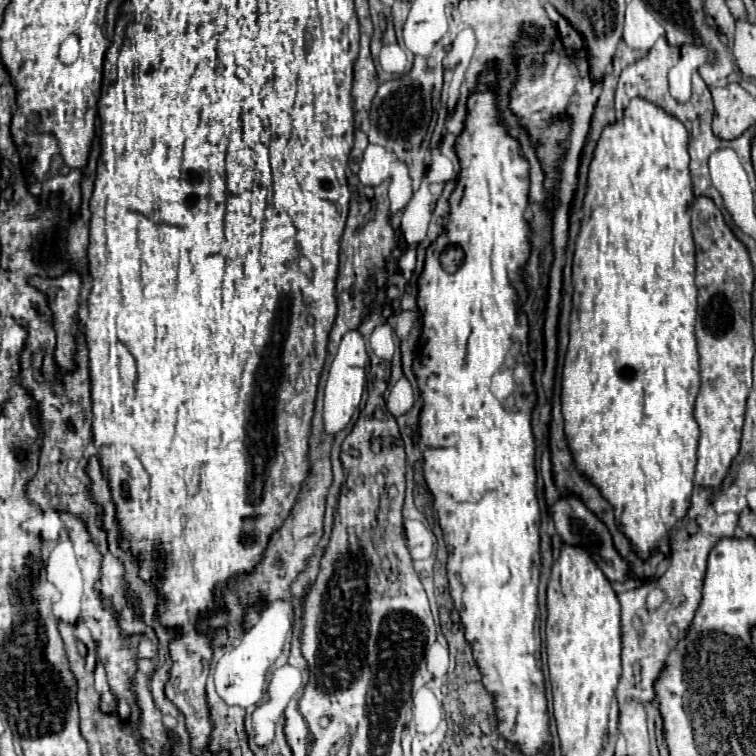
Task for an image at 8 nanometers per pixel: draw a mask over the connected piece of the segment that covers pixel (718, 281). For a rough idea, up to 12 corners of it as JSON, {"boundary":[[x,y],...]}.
{"boundary":[[692,204],[702,386],[696,484],[738,454],[754,274],[716,204]]}

